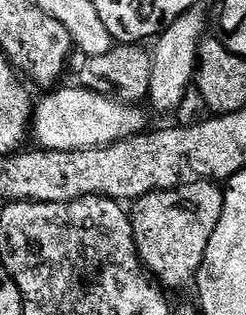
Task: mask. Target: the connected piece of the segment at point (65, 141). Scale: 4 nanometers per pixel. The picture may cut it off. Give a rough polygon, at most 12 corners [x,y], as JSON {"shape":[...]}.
{"shape":[[92,89],[38,98],[33,137],[53,151],[138,137],[142,108]]}

